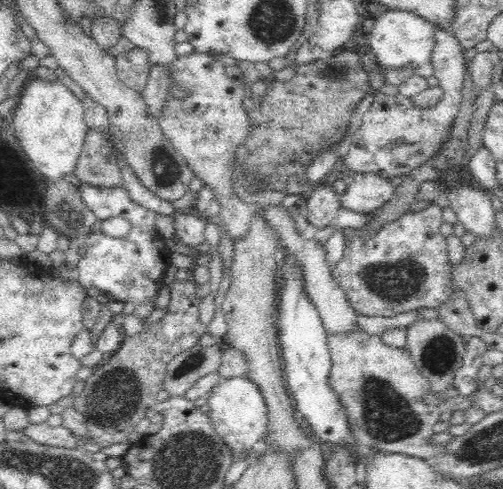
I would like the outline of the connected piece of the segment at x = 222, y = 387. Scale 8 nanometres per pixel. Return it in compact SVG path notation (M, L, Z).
M246 375L221 379L208 397L208 417L215 433L223 439L236 460L245 457L250 449L255 450L268 432L268 410L259 386Z

